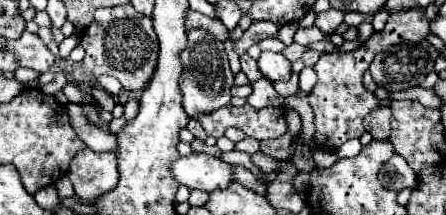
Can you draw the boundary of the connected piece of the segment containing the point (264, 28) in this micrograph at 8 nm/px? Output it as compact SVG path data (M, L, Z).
M252 22L252 26L244 32L244 36L240 40L234 42L234 50L236 54L244 54L252 44L256 44L256 40L262 40L262 38L268 38L268 36L276 36L280 30L280 24L276 22Z

